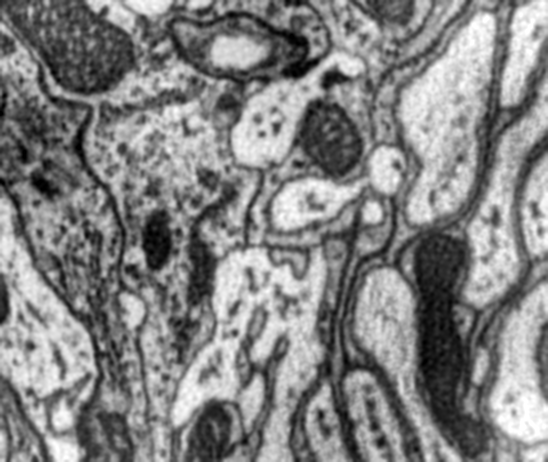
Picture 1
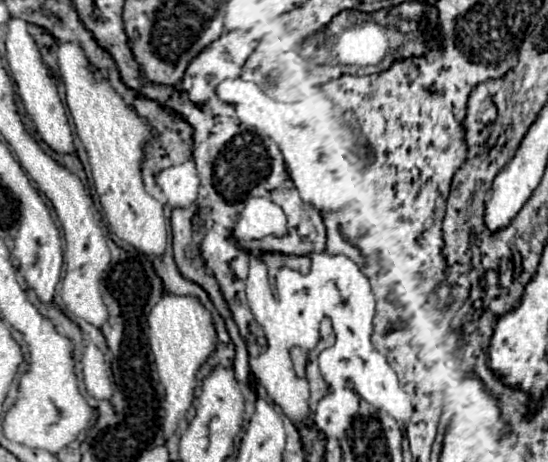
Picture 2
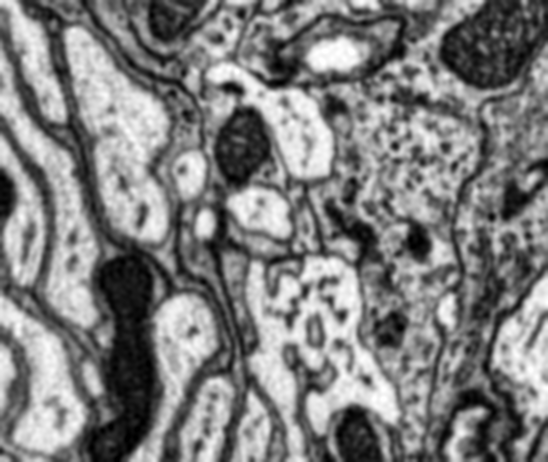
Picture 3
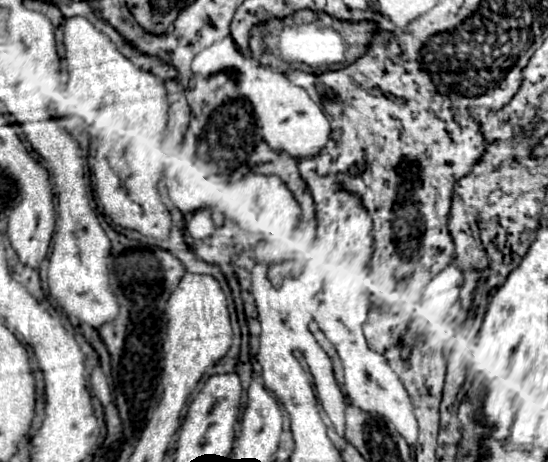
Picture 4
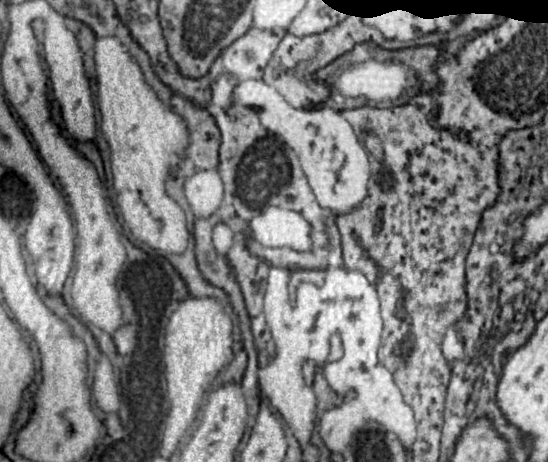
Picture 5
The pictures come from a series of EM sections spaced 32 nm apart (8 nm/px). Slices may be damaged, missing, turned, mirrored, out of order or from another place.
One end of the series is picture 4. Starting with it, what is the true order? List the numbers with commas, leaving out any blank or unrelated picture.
4, 1, 3, 5, 2

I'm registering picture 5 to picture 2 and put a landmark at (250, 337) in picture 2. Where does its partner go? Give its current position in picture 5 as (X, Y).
(263, 347)

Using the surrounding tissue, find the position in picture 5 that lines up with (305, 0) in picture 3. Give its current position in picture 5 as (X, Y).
(339, 23)

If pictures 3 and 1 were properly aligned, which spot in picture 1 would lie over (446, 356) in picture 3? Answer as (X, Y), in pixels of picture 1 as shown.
(134, 357)

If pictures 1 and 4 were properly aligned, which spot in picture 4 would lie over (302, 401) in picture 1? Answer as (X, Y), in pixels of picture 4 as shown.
(281, 403)

